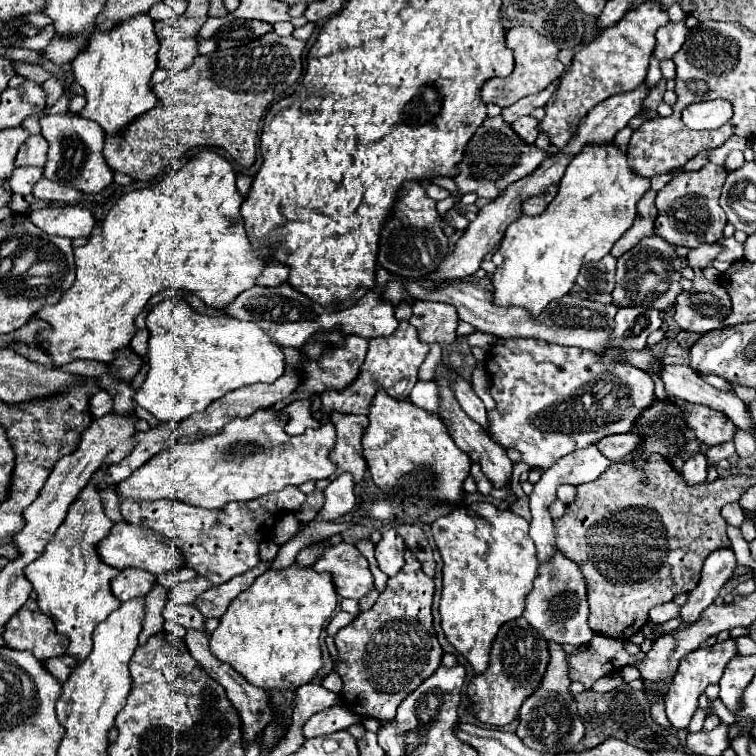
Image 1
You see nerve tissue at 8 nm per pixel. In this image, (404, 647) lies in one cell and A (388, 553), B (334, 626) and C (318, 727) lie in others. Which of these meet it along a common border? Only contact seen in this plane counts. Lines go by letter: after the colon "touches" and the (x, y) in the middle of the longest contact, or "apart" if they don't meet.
A: touches (402, 562)
B: touches (344, 626)
C: touches (353, 711)

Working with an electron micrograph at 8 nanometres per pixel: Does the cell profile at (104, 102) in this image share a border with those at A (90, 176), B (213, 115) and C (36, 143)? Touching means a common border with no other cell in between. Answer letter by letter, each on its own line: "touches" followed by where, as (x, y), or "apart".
A: touches (94, 123)
B: touches (140, 116)
C: apart

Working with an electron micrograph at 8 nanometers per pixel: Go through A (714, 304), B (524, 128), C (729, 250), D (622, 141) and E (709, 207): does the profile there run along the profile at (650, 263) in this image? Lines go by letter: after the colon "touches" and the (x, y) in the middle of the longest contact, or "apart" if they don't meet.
A: touches (675, 297)
B: apart
C: apart
D: apart
E: touches (664, 240)

